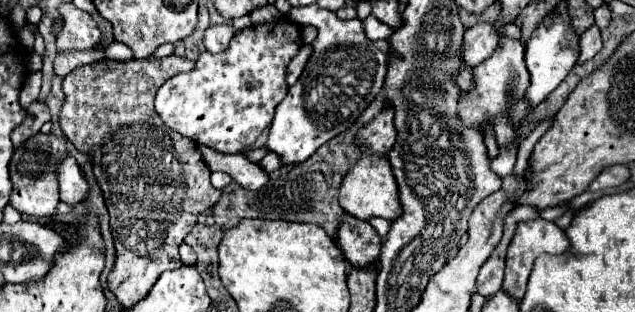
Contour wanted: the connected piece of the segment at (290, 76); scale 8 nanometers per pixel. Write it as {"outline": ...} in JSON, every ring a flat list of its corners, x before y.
{"outline":[[302,46,300,52,290,60,290,64,288,64,288,68,286,68,286,84,288,84,288,86,292,86,292,84,298,80,300,72,302,72,302,68,304,68,304,64,306,64,308,54,310,54,310,46]]}

